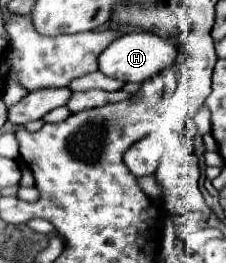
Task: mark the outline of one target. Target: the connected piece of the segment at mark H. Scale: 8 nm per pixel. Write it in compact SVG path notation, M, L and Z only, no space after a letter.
M125 33L123 37L115 39L101 55L99 55L99 71L105 73L107 77L119 79L119 81L133 81L133 83L143 83L145 79L151 79L153 75L161 73L165 67L173 67L185 57L185 53L179 47L177 35L173 39L161 39L159 35L153 33Z

